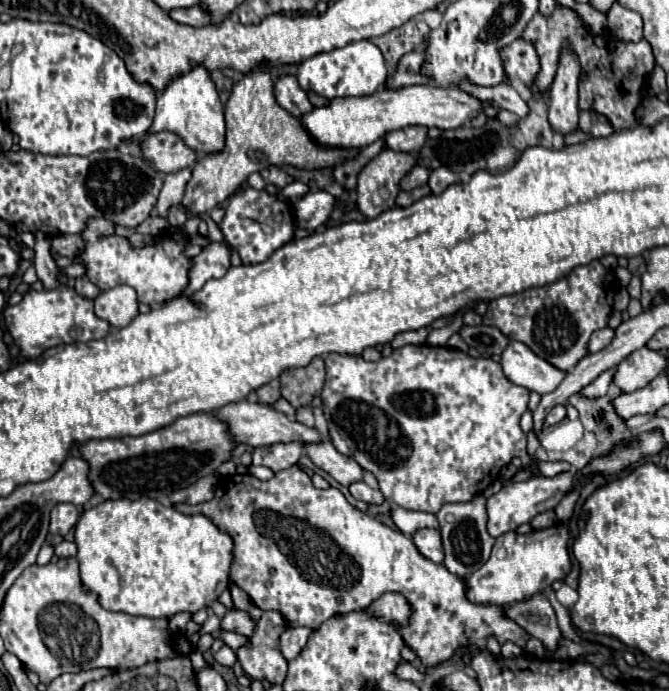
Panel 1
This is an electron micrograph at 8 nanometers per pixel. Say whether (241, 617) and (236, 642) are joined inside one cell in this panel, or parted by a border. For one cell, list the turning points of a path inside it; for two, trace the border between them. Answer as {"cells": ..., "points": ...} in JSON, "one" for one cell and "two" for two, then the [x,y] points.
{"cells":"two","points":[[218,631],[238,633],[239,635],[244,635],[245,637],[249,638]]}

